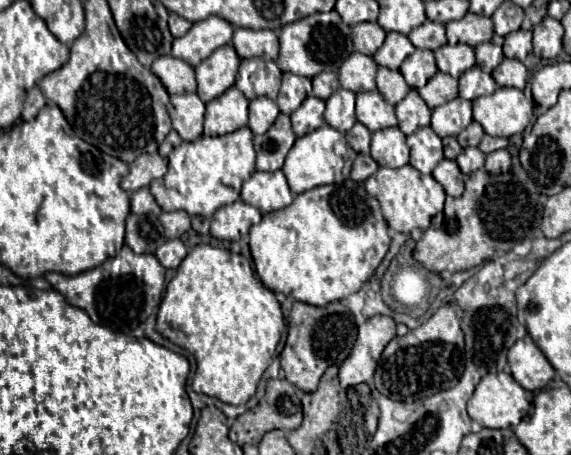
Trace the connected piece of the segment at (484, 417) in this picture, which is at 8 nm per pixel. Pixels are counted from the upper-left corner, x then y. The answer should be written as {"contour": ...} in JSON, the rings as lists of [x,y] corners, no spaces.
{"contour":[[[494,372],[486,374],[480,384],[476,386],[472,398],[468,400],[468,414],[474,422],[478,422],[484,428],[510,428],[516,426],[530,410],[530,402],[526,396],[526,390],[506,372]]]}

